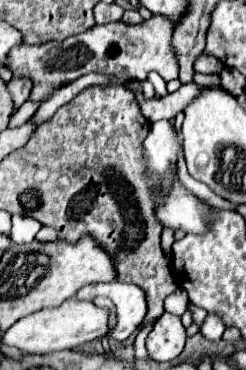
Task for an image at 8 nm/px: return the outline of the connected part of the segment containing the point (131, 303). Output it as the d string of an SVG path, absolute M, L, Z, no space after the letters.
M112 280L106 284L90 284L76 294L78 300L90 300L90 302L96 296L106 296L114 302L114 306L118 306L118 322L114 328L108 330L110 338L122 342L142 324L146 316L146 300L144 292L136 284Z

